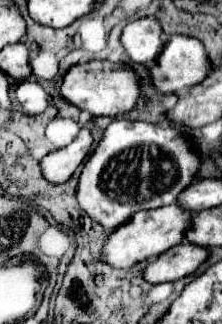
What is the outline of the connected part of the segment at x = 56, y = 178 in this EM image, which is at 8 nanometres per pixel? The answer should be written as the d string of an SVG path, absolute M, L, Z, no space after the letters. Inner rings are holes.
M81 128L81 132L77 134L77 138L55 152L49 152L43 160L41 160L41 168L43 174L49 182L53 184L61 184L65 180L71 178L71 174L81 166L81 162L87 158L89 150L93 144L93 136L89 128Z

